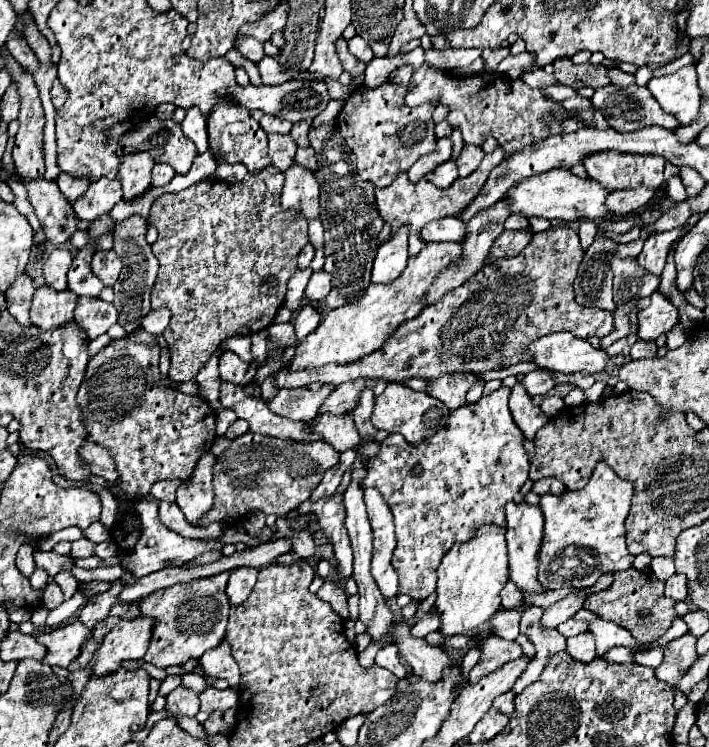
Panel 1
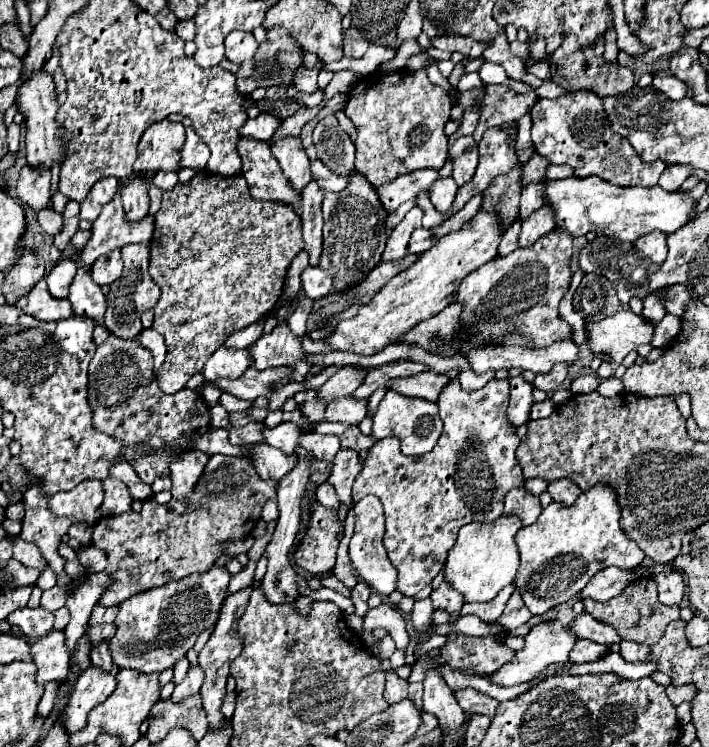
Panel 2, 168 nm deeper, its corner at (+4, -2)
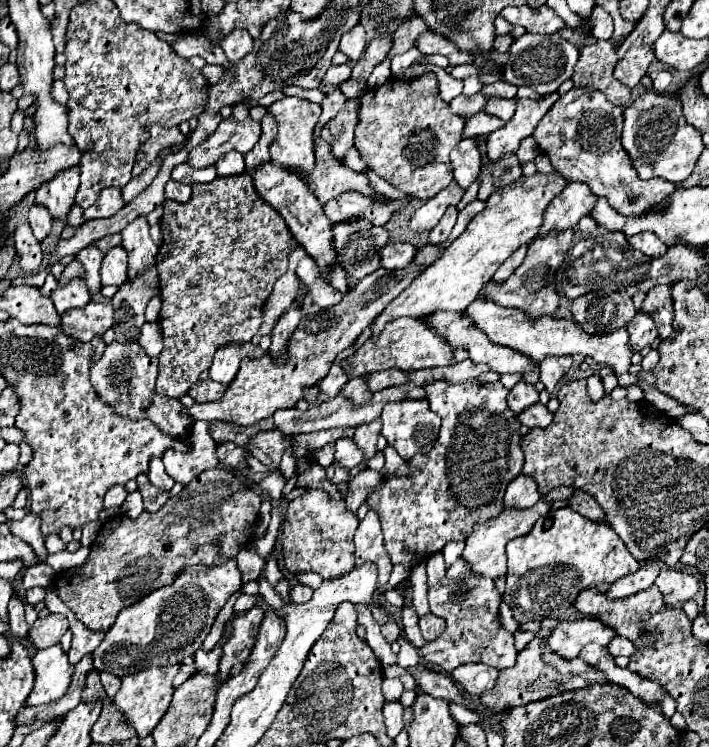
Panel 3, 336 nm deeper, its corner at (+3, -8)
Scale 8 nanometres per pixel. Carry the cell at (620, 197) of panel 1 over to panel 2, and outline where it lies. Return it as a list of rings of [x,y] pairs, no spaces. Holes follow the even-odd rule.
[[[670,164],[670,166],[662,172],[662,176],[660,176],[660,180],[658,180],[658,186],[660,186],[662,190],[674,192],[674,190],[678,190],[678,188],[682,186],[682,182],[690,176],[690,172],[692,172],[690,166]]]

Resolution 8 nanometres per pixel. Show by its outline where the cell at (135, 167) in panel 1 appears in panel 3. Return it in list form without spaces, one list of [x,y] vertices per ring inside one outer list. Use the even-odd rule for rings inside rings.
[[[137,218],[133,224],[129,224],[129,228],[125,228],[125,232],[121,232],[121,236],[123,236],[123,246],[129,254],[127,276],[129,276],[129,280],[135,280],[147,268],[155,266],[159,248],[149,236],[149,224],[145,218]]]

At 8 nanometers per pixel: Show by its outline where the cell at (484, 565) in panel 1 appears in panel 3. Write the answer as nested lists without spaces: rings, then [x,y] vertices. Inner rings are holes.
[[[539,500],[535,506],[527,508],[527,510],[519,510],[519,508],[505,508],[499,516],[489,518],[487,522],[481,522],[473,528],[473,532],[467,536],[467,546],[463,552],[465,562],[473,568],[473,572],[479,572],[481,576],[489,576],[489,578],[497,578],[501,574],[507,572],[507,556],[505,556],[505,546],[509,540],[529,534],[533,524],[545,516],[551,510],[553,502],[545,502]]]

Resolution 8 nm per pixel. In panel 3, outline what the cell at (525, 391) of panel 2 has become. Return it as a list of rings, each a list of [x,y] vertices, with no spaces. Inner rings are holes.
[[[519,382],[517,386],[513,386],[509,390],[509,396],[507,396],[507,402],[509,402],[509,408],[519,414],[521,410],[525,410],[527,406],[533,406],[535,402],[539,402],[539,392],[535,390],[533,384],[527,384],[527,382]]]

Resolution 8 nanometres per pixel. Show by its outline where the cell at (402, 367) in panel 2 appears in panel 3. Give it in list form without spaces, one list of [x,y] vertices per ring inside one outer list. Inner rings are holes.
[[[469,358],[459,362],[459,364],[453,364],[451,368],[427,368],[427,370],[421,370],[421,372],[409,372],[409,380],[413,384],[423,384],[425,380],[437,380],[437,378],[445,378],[447,382],[467,382],[467,380],[473,380],[477,378],[479,374],[487,372],[489,366],[487,364],[473,364]]]

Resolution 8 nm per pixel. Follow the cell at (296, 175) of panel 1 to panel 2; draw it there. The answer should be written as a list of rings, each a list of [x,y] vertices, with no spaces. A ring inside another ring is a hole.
[[[282,138],[272,146],[272,154],[276,156],[290,186],[296,192],[302,192],[308,186],[308,182],[312,180],[312,176],[310,176],[310,166],[308,166],[310,160],[304,154],[300,140],[298,138]]]

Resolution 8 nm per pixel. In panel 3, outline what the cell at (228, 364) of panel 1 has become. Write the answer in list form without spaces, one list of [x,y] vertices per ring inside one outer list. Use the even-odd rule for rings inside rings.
[[[251,342],[227,344],[225,348],[219,348],[215,352],[213,364],[209,368],[209,376],[215,382],[229,384],[235,378],[237,368],[239,368],[239,364],[241,364],[243,358],[259,358],[261,354],[265,354],[265,350],[261,350],[259,346],[255,346]]]

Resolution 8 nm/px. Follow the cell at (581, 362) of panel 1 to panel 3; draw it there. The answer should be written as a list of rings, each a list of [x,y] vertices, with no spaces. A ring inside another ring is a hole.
[[[433,312],[429,316],[423,316],[421,318],[429,328],[433,328],[449,346],[453,348],[465,348],[469,352],[469,358],[477,364],[489,364],[493,372],[497,374],[513,374],[513,372],[521,372],[521,374],[527,374],[531,372],[537,364],[533,364],[533,360],[529,360],[527,356],[521,356],[519,352],[513,352],[511,348],[505,348],[505,346],[497,346],[497,344],[491,344],[491,340],[485,336],[483,330],[479,330],[475,326],[475,322],[467,316],[467,312]]]

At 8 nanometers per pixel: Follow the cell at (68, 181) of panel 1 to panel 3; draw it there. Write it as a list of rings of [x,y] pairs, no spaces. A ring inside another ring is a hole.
[[[67,264],[65,272],[59,278],[59,286],[67,286],[73,278],[85,278],[85,268],[83,264]]]

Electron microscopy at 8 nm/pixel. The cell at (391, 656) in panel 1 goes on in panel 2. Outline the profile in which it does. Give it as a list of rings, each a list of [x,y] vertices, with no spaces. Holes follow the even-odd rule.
[[[388,670],[386,672],[386,690],[384,690],[384,698],[390,704],[400,702],[400,698],[408,696],[408,682],[404,678],[400,678],[396,674],[396,670]]]

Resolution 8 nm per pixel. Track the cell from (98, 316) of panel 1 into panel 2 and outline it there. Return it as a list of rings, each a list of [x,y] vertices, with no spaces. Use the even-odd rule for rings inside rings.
[[[78,270],[78,274],[74,276],[74,282],[70,286],[68,300],[72,302],[74,314],[88,316],[96,324],[102,324],[104,314],[106,314],[106,300],[104,300],[100,286],[96,286],[96,282],[92,282],[88,270]]]

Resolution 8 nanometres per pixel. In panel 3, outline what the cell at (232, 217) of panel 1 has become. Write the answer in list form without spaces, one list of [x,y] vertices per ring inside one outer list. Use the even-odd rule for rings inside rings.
[[[239,174],[239,176],[229,176],[229,178],[217,178],[213,180],[213,184],[199,184],[199,186],[193,186],[193,196],[191,196],[191,202],[189,204],[177,204],[177,202],[169,202],[165,200],[163,204],[163,218],[161,218],[161,230],[163,230],[163,244],[159,248],[159,254],[157,254],[157,272],[159,272],[159,296],[161,296],[161,314],[159,314],[159,326],[161,326],[161,334],[163,334],[163,350],[159,354],[159,376],[157,376],[157,394],[161,396],[167,396],[167,398],[181,398],[187,394],[187,390],[199,380],[199,374],[203,370],[207,370],[211,366],[211,360],[213,360],[213,354],[225,346],[225,344],[231,344],[231,342],[249,342],[259,326],[261,326],[261,320],[263,320],[263,306],[265,306],[265,300],[267,296],[271,294],[273,290],[273,284],[287,272],[287,258],[289,254],[299,246],[285,220],[281,218],[281,214],[269,206],[267,202],[261,200],[261,196],[255,192],[255,186],[253,186],[253,180],[249,174]]]

